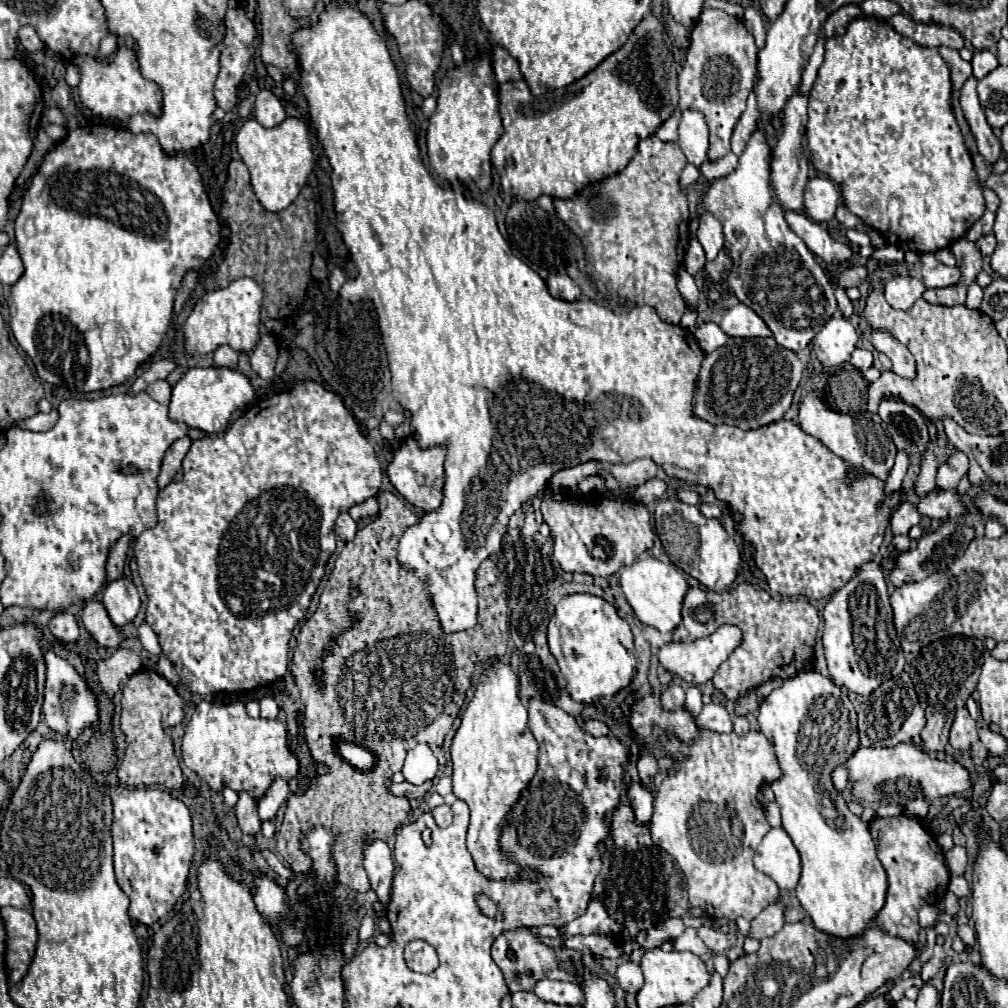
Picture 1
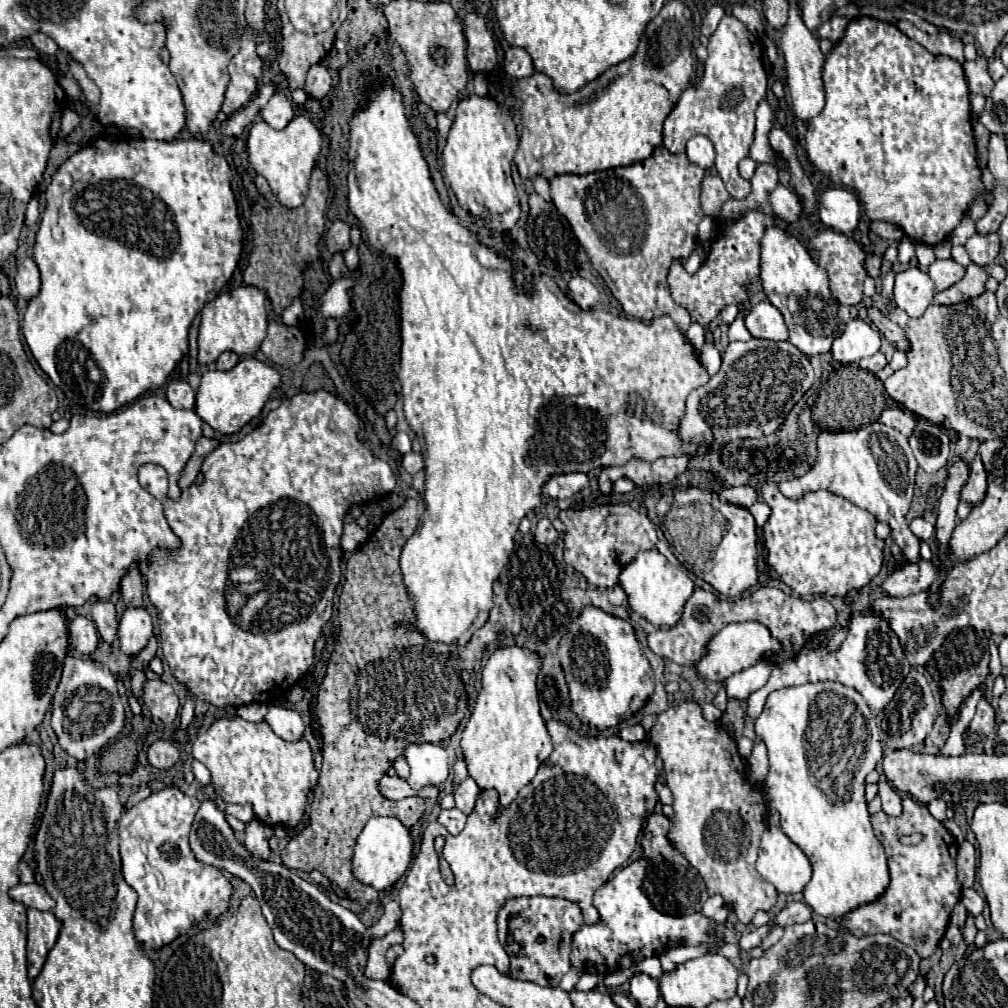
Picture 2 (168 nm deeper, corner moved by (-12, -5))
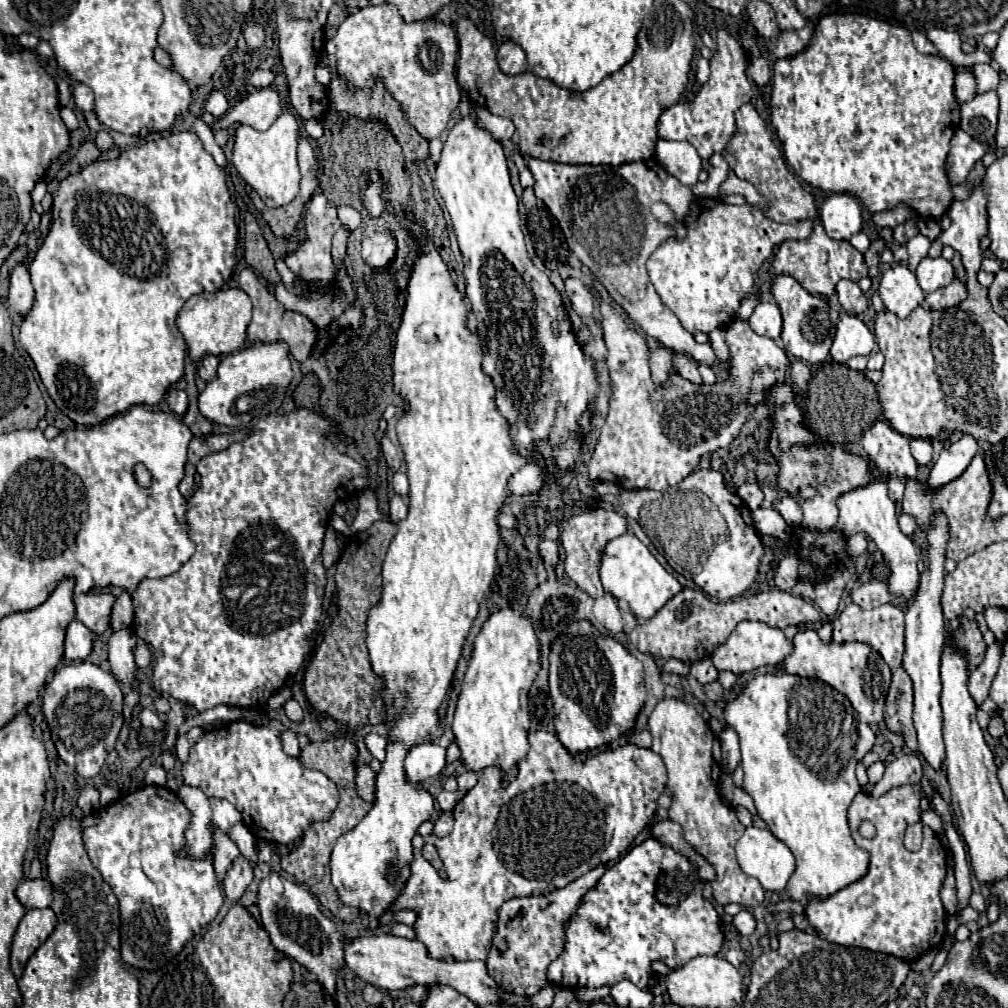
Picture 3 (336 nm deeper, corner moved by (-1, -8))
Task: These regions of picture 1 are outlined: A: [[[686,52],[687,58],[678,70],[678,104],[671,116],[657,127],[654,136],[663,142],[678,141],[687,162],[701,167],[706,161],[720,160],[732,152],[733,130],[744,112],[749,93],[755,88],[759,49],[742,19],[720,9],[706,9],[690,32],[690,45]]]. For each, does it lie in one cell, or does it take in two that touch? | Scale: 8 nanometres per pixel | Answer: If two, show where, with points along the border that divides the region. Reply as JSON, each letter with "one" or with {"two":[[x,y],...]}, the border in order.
{"A":{"two":[[678,140],[679,116],[686,109],[697,110],[708,127],[706,160]]}}

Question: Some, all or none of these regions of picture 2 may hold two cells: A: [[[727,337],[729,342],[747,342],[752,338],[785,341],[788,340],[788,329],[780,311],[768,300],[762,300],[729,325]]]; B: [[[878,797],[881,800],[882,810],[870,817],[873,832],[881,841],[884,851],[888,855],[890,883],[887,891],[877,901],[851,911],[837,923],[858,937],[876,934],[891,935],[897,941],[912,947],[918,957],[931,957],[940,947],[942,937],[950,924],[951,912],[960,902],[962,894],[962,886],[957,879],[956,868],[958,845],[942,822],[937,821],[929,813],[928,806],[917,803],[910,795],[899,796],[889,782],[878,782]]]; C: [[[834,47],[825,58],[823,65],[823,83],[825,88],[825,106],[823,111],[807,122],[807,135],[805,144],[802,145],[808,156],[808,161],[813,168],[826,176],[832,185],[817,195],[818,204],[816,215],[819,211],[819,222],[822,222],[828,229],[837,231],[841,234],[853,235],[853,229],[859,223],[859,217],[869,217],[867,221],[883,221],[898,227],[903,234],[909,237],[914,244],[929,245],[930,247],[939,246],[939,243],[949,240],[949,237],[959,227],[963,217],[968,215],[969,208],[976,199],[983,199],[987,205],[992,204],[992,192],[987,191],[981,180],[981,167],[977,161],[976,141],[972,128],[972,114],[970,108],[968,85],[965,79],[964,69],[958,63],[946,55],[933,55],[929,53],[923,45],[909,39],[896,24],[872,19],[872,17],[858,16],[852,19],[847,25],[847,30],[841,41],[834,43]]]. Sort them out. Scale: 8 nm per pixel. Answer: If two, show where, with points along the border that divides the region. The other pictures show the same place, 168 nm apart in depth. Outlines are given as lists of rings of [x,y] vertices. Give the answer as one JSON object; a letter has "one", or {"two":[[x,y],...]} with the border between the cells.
{"A":{"two":[[748,309],[743,316],[743,324],[752,337]]},"B":{"two":[[902,796],[902,812],[899,816],[892,816],[881,810]]},"C":{"two":[[832,185],[848,187],[858,198],[863,216]]}}

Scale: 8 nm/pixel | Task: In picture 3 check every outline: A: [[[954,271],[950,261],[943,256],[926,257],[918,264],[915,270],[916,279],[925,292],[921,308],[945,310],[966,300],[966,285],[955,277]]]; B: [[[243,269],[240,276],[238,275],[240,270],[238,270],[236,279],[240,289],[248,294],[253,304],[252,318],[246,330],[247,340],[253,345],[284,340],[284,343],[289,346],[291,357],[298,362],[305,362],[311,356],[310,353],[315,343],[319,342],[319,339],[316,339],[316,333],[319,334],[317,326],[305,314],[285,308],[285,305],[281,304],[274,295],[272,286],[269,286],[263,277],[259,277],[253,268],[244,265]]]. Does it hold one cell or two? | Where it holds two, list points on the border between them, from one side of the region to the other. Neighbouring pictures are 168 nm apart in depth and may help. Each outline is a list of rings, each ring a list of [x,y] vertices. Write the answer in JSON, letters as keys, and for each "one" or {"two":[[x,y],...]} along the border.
{"A":{"two":[[955,277],[946,285],[938,287],[925,295]]},"B":"one"}

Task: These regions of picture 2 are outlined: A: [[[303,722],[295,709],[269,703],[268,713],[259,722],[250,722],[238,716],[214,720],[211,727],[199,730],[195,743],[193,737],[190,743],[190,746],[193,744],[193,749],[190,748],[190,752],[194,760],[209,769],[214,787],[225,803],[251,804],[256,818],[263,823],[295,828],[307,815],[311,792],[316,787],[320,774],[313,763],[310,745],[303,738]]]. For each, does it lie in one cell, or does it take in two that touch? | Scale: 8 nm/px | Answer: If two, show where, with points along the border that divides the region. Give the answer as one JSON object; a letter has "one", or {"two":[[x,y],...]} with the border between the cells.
{"A":{"two":[[263,720],[276,734],[285,740],[291,741],[302,738]]}}

